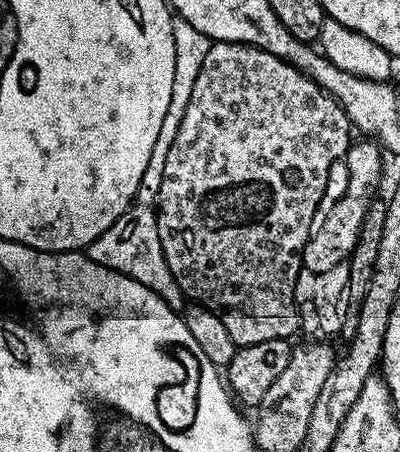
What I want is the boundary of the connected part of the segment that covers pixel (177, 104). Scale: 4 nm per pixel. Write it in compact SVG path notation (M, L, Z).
M175 19L172 26L172 38L176 42L176 74L172 74L172 98L168 101L168 114L164 114L164 123L160 126L160 134L156 134L156 146L152 146L152 158L148 158L148 170L144 170L144 178L140 178L138 193L130 204L130 209L115 224L108 226L100 238L96 238L88 249L92 262L100 266L108 266L152 290L169 308L181 309L184 297L176 278L172 278L172 270L168 270L168 262L164 258L164 250L160 246L158 233L158 191L164 178L164 158L168 158L168 146L172 146L172 138L176 138L176 130L180 130L180 118L184 118L184 110L188 110L188 98L192 98L192 86L196 86L196 74L200 74L200 66L204 66L204 54L208 54L212 41L196 26L188 26L188 22Z

